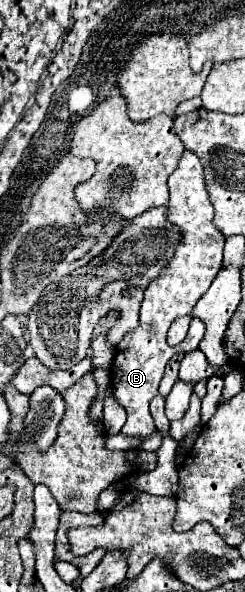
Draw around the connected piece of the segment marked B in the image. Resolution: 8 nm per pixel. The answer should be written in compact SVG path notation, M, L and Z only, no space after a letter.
M188 150L182 154L178 168L168 178L168 186L170 186L168 218L172 224L180 226L180 230L184 232L184 240L176 248L176 254L168 262L166 270L150 282L150 286L144 294L142 306L140 306L140 326L134 332L126 334L124 340L116 346L116 356L110 366L112 396L128 412L128 420L122 426L122 434L138 438L142 442L156 432L156 424L154 424L148 404L158 394L158 384L164 376L166 364L172 360L174 354L196 350L204 338L206 324L200 318L192 318L190 330L178 346L168 346L166 332L178 316L192 314L192 308L208 290L212 276L216 276L216 272L220 270L222 250L224 250L224 242L226 242L226 236L212 222L214 208L210 204L210 198L208 198L208 192L204 186L202 164L196 158L196 154L192 154Z

